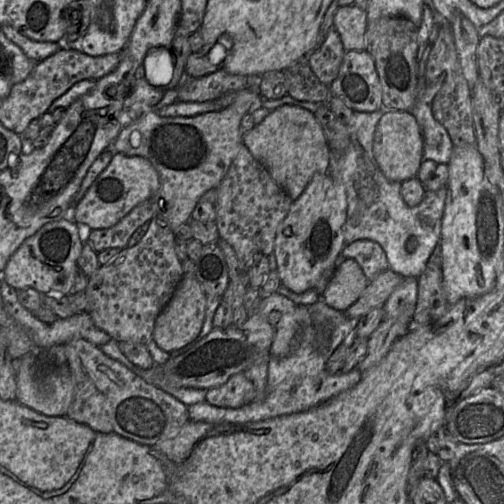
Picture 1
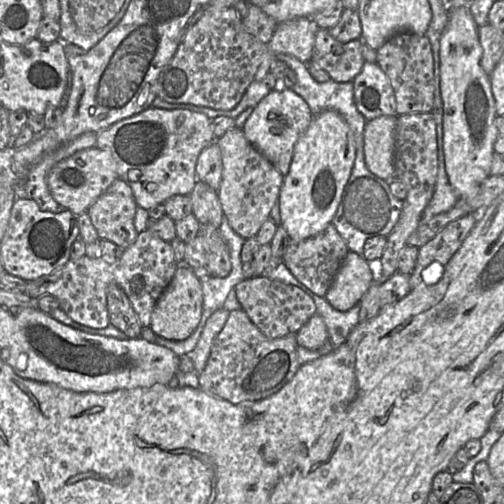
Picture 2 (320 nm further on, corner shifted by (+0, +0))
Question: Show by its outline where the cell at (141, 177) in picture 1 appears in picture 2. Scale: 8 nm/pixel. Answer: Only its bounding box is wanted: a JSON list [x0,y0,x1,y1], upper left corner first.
[47,148,118,215]

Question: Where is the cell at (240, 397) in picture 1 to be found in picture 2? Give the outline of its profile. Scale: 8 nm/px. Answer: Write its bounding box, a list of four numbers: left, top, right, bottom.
[199,310,300,404]

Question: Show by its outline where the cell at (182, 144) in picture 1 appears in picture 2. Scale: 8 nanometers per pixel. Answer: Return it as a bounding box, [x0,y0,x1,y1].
[96,107,216,210]

